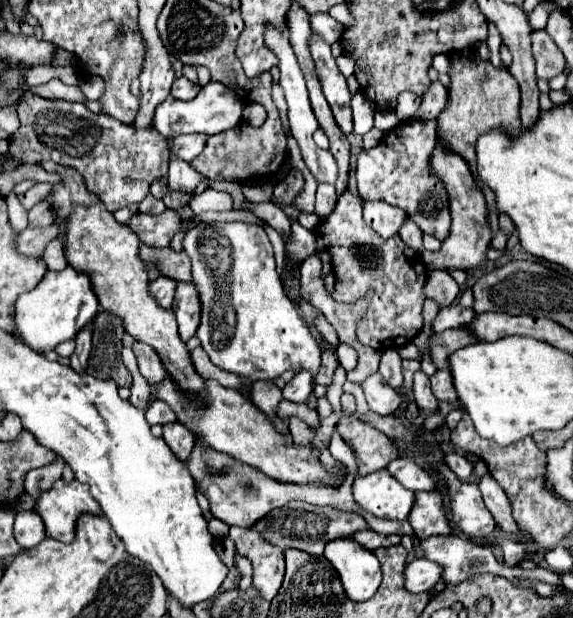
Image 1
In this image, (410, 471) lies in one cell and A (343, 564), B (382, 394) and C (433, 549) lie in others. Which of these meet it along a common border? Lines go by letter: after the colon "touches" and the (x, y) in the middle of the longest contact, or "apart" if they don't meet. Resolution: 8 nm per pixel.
A: apart
B: apart
C: apart

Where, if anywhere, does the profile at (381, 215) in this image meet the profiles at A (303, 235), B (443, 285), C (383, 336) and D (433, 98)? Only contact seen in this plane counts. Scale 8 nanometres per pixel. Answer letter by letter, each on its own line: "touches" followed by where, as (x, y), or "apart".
A: apart
B: apart
C: touches (373, 228)
D: apart

